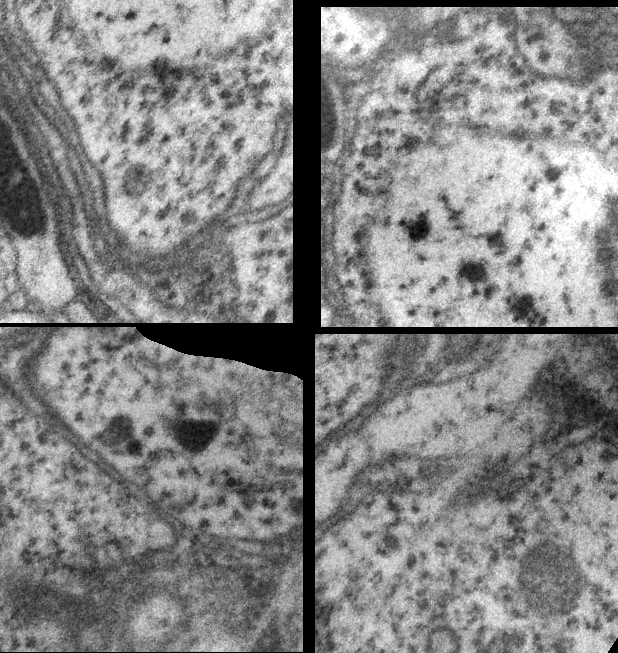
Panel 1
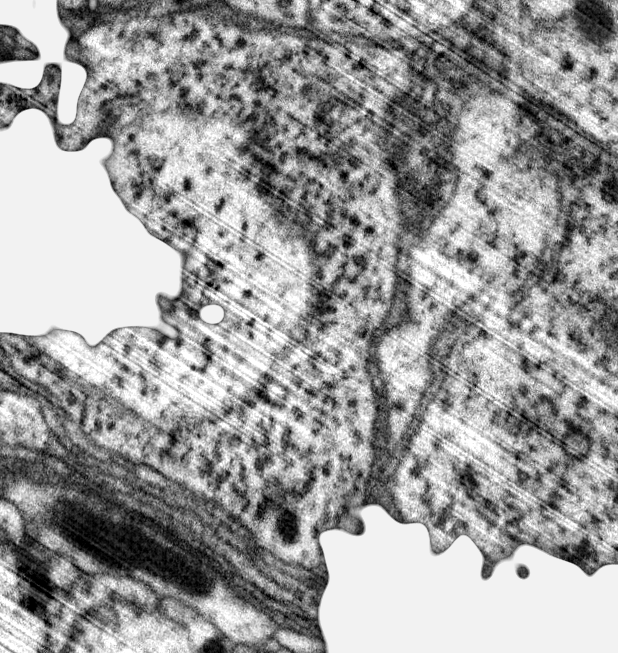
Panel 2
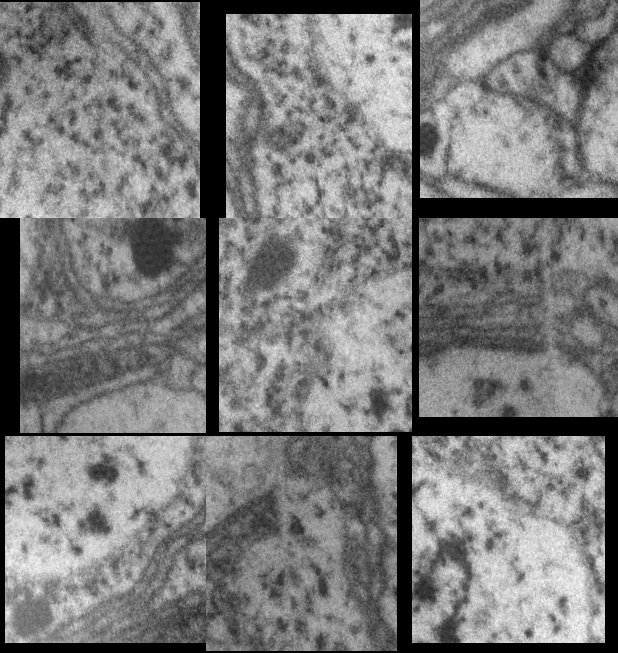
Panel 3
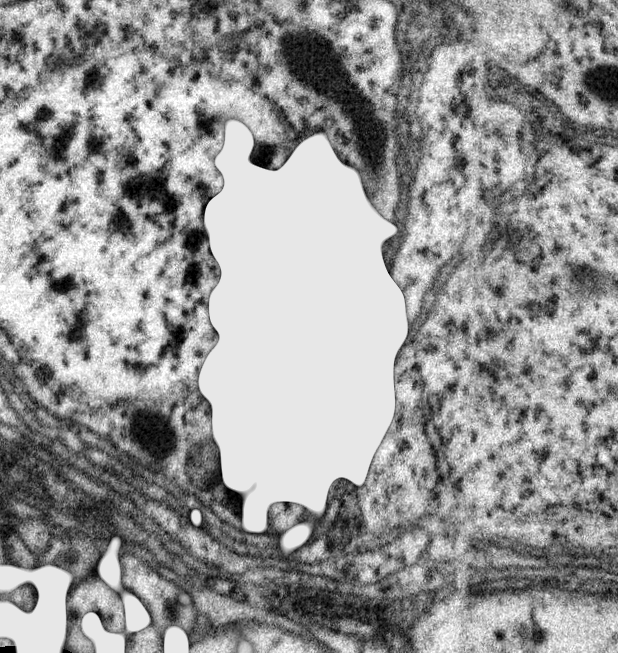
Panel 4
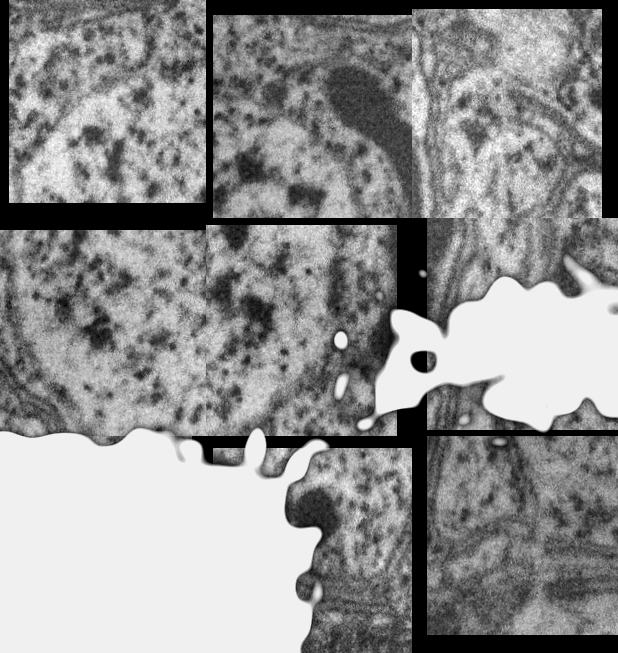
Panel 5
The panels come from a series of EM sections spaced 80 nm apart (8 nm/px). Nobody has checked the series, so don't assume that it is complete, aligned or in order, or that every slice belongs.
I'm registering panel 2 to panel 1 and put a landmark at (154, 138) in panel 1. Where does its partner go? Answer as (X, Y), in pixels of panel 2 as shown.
(267, 451)

